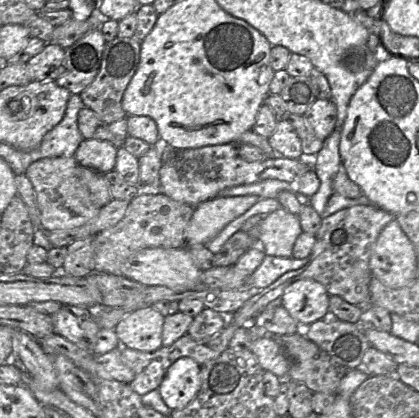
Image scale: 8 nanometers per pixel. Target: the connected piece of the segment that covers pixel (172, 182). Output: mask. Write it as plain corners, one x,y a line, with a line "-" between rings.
235,144
174,150
168,148
159,171
159,192
174,201
197,206
217,197
225,188
253,184
267,179
285,181
290,184
308,170
313,170
310,162
285,157
247,162
238,156

